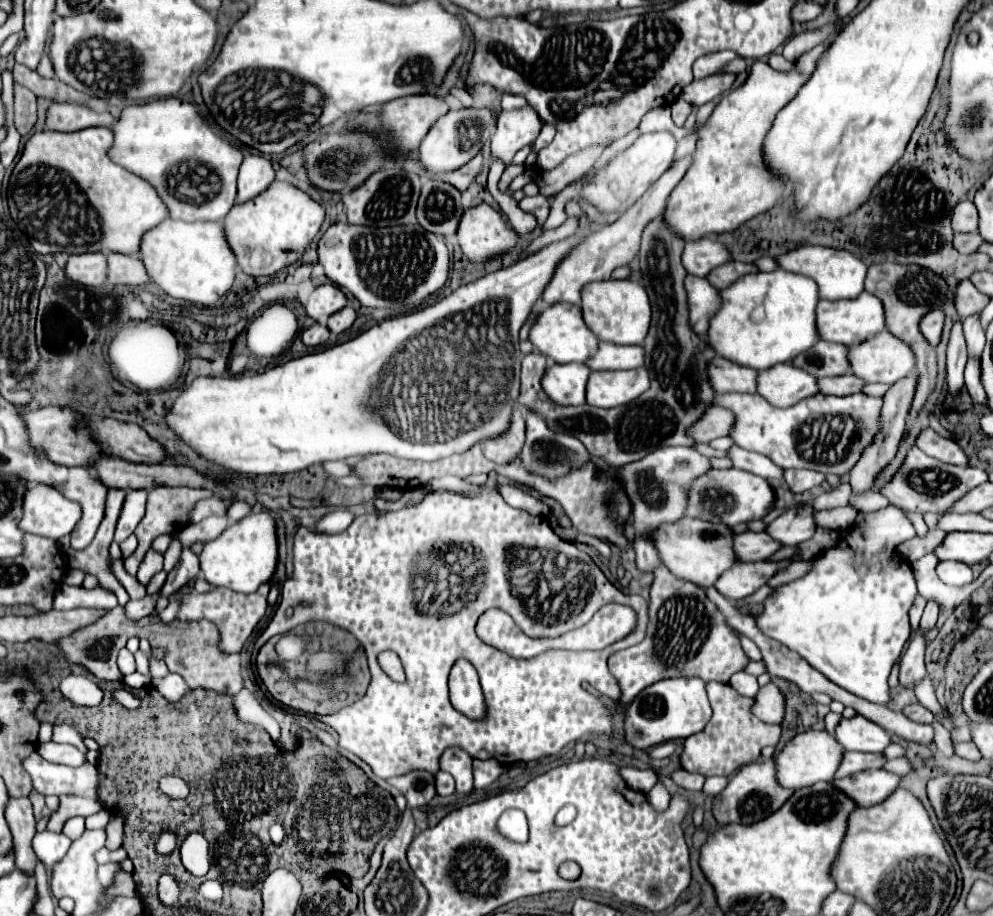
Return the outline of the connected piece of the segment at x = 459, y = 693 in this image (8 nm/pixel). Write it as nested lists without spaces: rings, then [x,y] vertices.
[[[466,659],[456,661],[450,673],[450,701],[456,707],[456,711],[466,715],[468,719],[484,721],[488,715],[488,707],[486,701],[480,699],[482,689],[476,681],[476,669]]]

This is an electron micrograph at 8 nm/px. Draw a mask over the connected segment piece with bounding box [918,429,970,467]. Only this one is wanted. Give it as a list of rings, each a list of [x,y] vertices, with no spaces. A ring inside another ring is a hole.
[[[926,429],[920,437],[918,437],[918,447],[934,457],[934,459],[940,459],[942,463],[950,463],[950,465],[958,465],[958,467],[968,467],[970,461],[966,457],[966,453],[960,449],[958,443],[950,441],[950,439],[944,439],[940,437],[936,431],[932,429]]]

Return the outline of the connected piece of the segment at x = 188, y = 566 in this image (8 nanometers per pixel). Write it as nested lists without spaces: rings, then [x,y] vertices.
[[[182,547],[182,555],[180,561],[174,565],[174,569],[168,573],[168,579],[160,591],[160,595],[170,597],[172,593],[176,593],[178,589],[182,589],[184,585],[188,585],[196,575],[198,575],[200,567],[198,567],[198,557],[190,547]]]

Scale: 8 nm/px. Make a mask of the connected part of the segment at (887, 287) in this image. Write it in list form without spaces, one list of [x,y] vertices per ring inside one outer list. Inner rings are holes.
[[[876,263],[870,265],[868,269],[868,279],[866,279],[866,291],[876,295],[882,303],[884,303],[884,315],[886,315],[886,329],[896,335],[898,339],[906,339],[906,343],[914,349],[916,353],[916,369],[920,373],[920,383],[916,389],[916,397],[906,421],[906,429],[904,435],[908,433],[908,429],[914,425],[914,421],[918,419],[920,411],[924,409],[930,393],[936,387],[936,375],[938,375],[938,367],[936,367],[936,351],[934,347],[924,339],[922,331],[920,331],[920,321],[922,317],[944,305],[942,299],[942,291],[948,291],[948,283],[936,275],[930,269],[918,267],[918,265],[900,265],[900,263]]]

